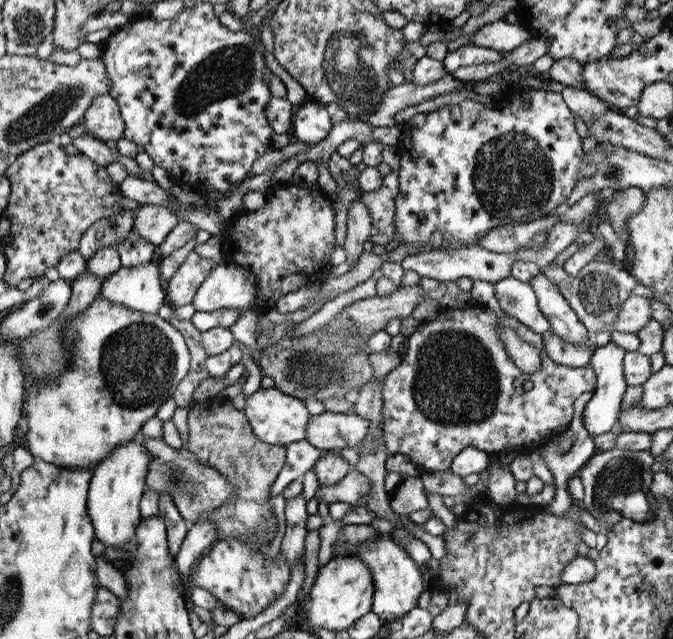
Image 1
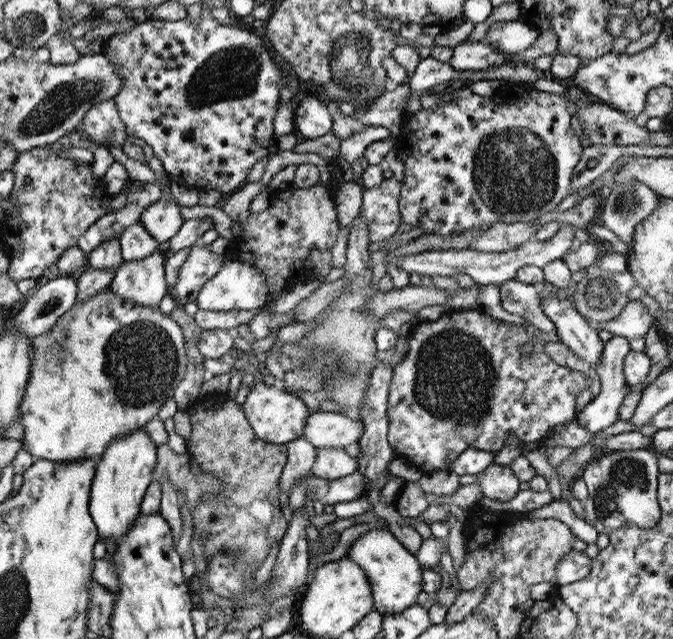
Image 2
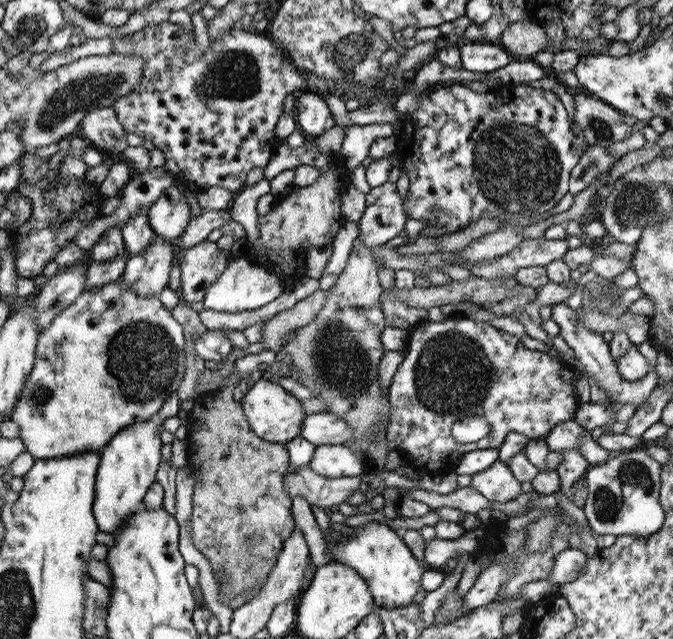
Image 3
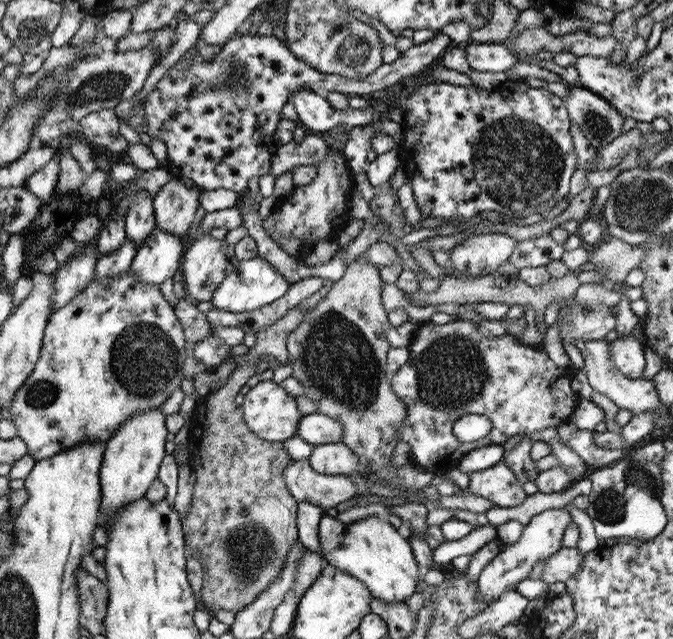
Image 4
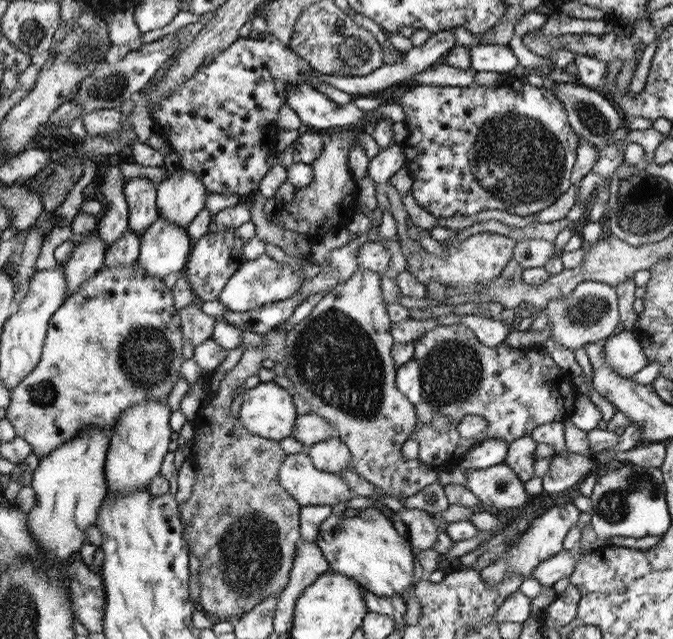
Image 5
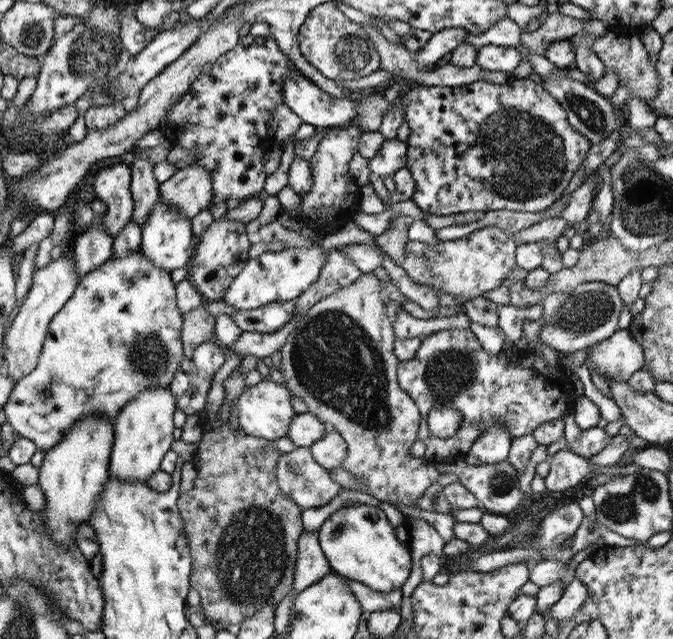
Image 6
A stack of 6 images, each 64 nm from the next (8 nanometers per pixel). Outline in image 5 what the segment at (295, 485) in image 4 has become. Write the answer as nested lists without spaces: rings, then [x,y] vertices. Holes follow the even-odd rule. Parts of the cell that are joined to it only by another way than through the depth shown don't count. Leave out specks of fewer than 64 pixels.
[[[307,454],[285,458],[279,468],[279,484],[299,506],[333,506],[355,496],[339,476],[317,470]]]

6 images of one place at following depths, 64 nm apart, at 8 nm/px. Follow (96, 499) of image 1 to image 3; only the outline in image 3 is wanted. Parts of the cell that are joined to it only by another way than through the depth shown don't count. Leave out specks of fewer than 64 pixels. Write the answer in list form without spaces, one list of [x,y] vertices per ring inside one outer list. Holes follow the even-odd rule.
[[[153,414],[149,420],[131,424],[129,428],[115,434],[103,448],[95,474],[95,494],[91,506],[93,518],[101,532],[115,534],[123,526],[123,522],[137,512],[149,486],[155,482],[159,464],[163,462],[161,460],[163,444],[159,440],[159,434],[155,432],[161,422],[163,420],[157,414]]]

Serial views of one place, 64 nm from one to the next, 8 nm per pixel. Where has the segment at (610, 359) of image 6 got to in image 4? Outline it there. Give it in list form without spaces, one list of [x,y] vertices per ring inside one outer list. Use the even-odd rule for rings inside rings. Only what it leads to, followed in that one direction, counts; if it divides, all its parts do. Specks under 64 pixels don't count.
[[[633,336],[623,340],[609,342],[609,354],[615,364],[615,368],[629,380],[639,380],[641,372],[645,368],[643,360],[643,344],[635,340]]]

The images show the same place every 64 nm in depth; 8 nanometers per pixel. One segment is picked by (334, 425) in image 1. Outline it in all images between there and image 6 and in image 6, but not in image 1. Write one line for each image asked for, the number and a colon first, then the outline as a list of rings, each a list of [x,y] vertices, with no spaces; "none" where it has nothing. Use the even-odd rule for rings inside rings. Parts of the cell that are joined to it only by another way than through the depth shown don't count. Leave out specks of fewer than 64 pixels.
2: [[[311,412],[303,428],[303,438],[315,448],[347,448],[359,444],[363,436],[363,422],[337,412]]]
3: [[[317,412],[305,416],[299,438],[305,438],[313,448],[319,446],[345,446],[353,436],[353,428],[329,412]]]
4: [[[309,414],[299,420],[297,436],[303,438],[309,446],[323,446],[323,444],[341,444],[343,440],[343,426],[325,414]]]
5: [[[311,412],[297,416],[295,426],[293,426],[293,434],[291,434],[291,438],[295,438],[297,442],[301,442],[307,448],[313,444],[325,442],[329,438],[335,438],[335,436],[337,436],[335,426],[331,422],[327,422],[325,418],[311,414]]]
6: [[[309,412],[295,414],[285,438],[289,438],[289,442],[295,448],[309,448],[313,442],[321,440],[327,434],[327,428],[329,428],[327,424],[323,424],[317,416]]]

